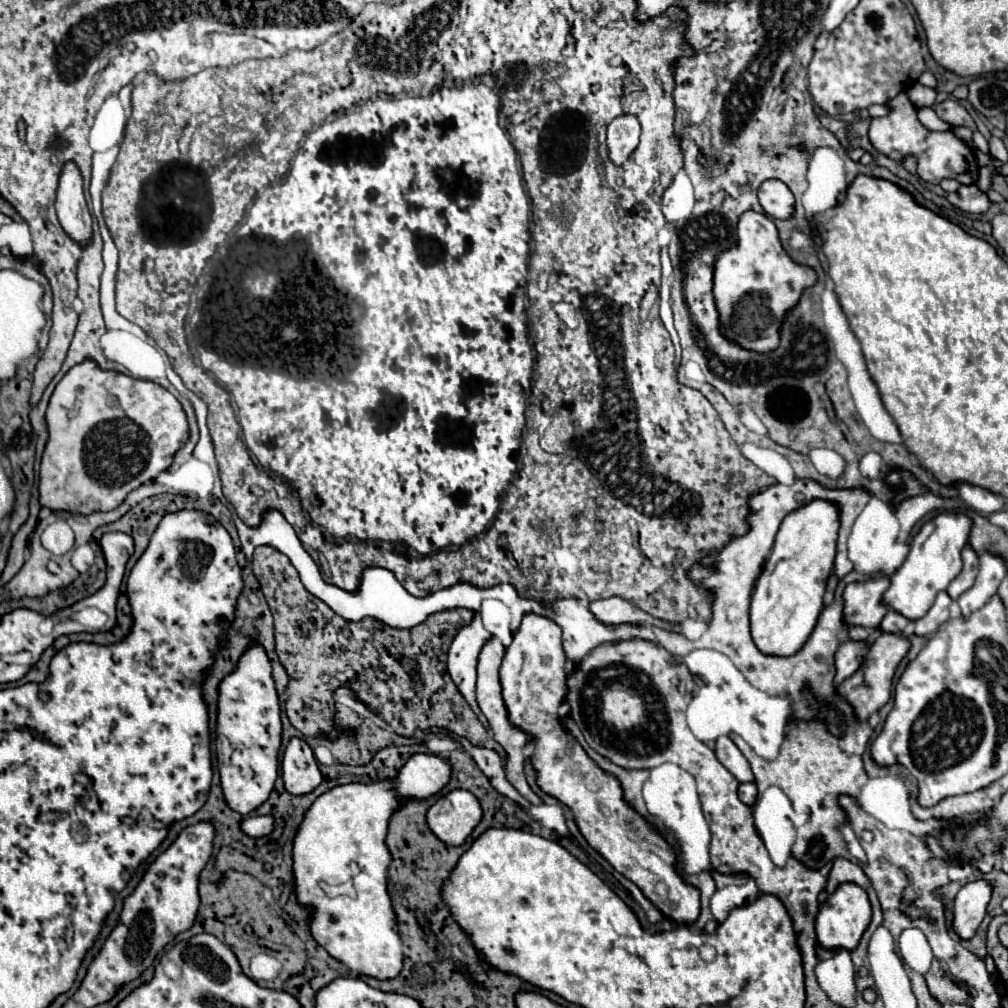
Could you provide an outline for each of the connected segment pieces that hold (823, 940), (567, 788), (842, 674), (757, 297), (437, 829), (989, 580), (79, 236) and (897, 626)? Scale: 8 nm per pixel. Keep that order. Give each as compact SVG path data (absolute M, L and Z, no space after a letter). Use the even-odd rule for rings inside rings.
M843 883L825 901L825 905L819 909L819 913L815 917L817 943L823 949L847 949L847 951L851 951L857 947L869 921L871 921L871 905L869 905L867 893L861 887L857 887L855 883Z
M525 613L519 629L513 633L511 645L505 649L501 687L511 721L535 741L533 765L537 769L537 783L545 793L559 799L575 813L575 821L587 843L621 875L639 885L639 889L647 893L647 899L659 905L665 917L671 917L675 923L693 923L699 917L699 893L679 877L671 845L639 813L623 805L619 781L595 769L595 763L581 745L559 725L557 711L567 691L565 661L561 627L549 617Z
M847 641L835 653L835 683L839 685L843 679L851 677L855 669L859 669L869 645L865 641Z
M755 211L743 213L737 225L737 243L721 251L713 267L719 331L725 339L755 353L773 353L779 347L785 315L799 303L805 287L817 283L815 269L793 261L779 241L775 223Z
M457 789L439 797L429 807L427 825L443 843L463 845L481 821L481 815L477 797L465 789Z
M983 553L983 557L979 557L979 575L975 585L957 599L961 617L969 617L973 611L981 609L997 593L997 587L1005 575L1007 569L1003 569L1003 561L999 561L999 557L991 557L991 553Z
M71 161L63 167L55 209L59 223L63 231L71 237L71 241L79 243L81 247L87 247L93 237L93 219L83 197L81 173L79 169L75 169L75 165L71 165Z
M887 611L887 615L885 615L885 619L881 621L879 629L881 629L883 633L901 633L907 623L909 623L909 621L907 621L903 615L899 615L899 613L895 613L895 611Z

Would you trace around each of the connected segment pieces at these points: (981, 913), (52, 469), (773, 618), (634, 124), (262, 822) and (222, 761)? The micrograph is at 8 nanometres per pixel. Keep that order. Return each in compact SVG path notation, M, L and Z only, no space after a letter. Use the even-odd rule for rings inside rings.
M985 879L965 885L955 895L951 929L961 941L967 941L975 935L977 927L981 925L981 921L987 913L989 899L991 899L991 883Z
M89 357L85 361L73 365L65 373L65 377L57 383L57 387L55 387L51 399L49 399L45 423L47 423L47 429L49 429L49 439L47 439L47 445L45 445L45 453L43 453L43 459L41 459L41 471L39 471L39 495L41 495L39 501L41 501L43 507L47 507L51 511L71 511L71 513L81 513L81 515L117 509L133 489L141 487L147 481L153 481L161 471L167 471L173 463L173 455L177 453L177 449L183 447L185 441L189 439L187 415L185 415L181 403L165 387L161 387L159 383L141 381L141 379L135 379L135 377L129 377L129 375L123 375L123 373L117 373L117 371L105 371Z
M811 501L783 519L773 551L755 583L749 607L751 635L761 653L789 657L809 639L823 611L823 593L835 561L837 531L839 511L829 501Z
M617 117L607 127L607 153L613 165L623 165L639 143L641 125L637 117Z
M263 815L263 817L247 817L245 823L241 823L241 831L245 831L249 837L261 837L269 835L273 831L273 819Z
M261 645L249 647L239 659L237 669L221 681L216 734L217 742L219 742L216 743L216 757L225 801L233 811L247 815L255 811L261 803L265 803L269 793L273 791L273 785L277 779L277 765L279 765L277 755L281 747L281 709L279 709L274 679L271 677L271 663Z

